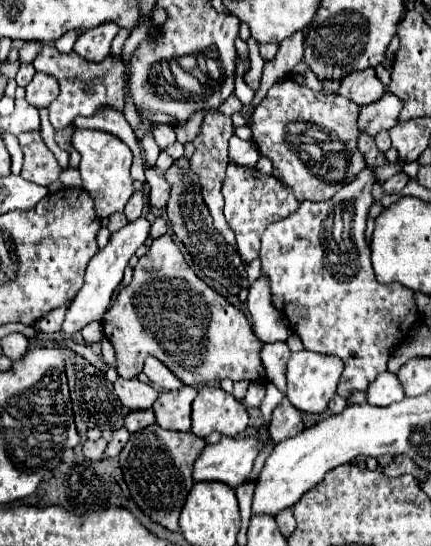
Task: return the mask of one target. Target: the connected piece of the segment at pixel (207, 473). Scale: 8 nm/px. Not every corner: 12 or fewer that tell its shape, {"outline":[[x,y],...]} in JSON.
{"outline":[[223,437],[205,445],[195,481],[237,487],[265,443]]}

